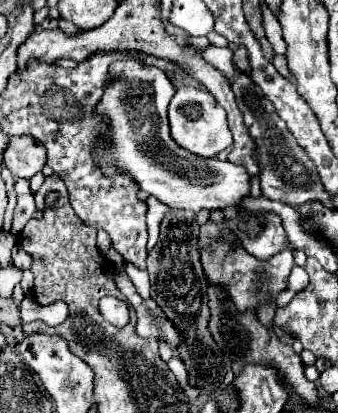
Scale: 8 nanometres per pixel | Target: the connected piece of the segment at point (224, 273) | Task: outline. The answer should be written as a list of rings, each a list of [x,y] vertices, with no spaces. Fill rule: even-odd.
[[[217,243],[213,247],[203,249],[201,251],[201,263],[203,263],[207,279],[223,285],[229,291],[229,295],[231,295],[231,299],[239,311],[245,311],[245,309],[255,311],[259,303],[277,297],[279,291],[285,289],[287,277],[295,265],[293,253],[289,247],[281,253],[277,253],[273,259],[261,261],[261,259],[249,255],[243,247],[231,247],[225,243]]]

